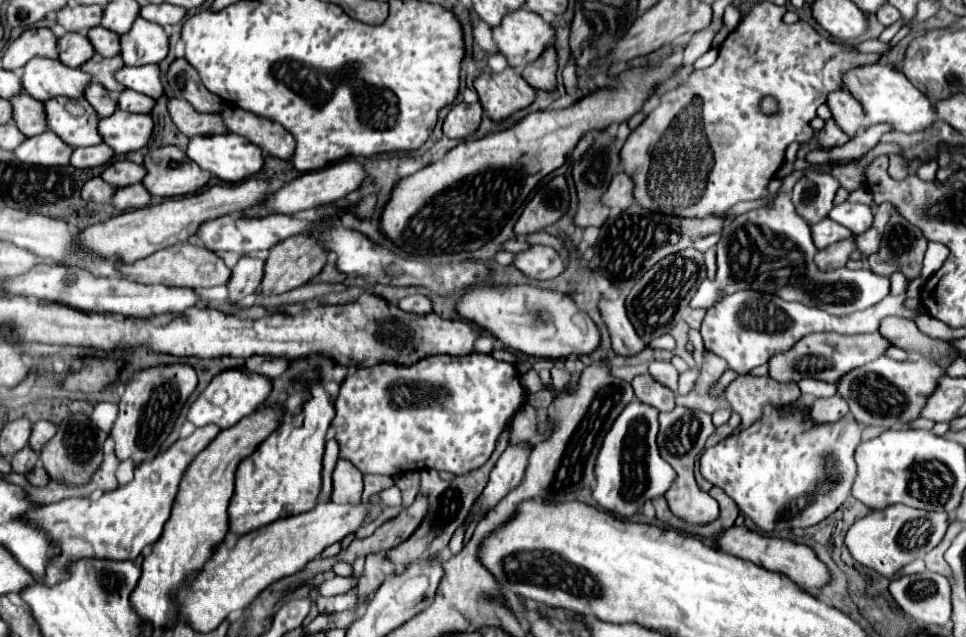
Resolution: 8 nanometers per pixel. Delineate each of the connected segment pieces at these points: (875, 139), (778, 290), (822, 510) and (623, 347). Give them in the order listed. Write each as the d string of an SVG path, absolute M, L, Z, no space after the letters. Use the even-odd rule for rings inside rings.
M878 124L878 126L870 126L862 132L858 132L850 142L846 142L844 146L838 146L838 148L832 148L832 150L825 151L822 149L814 149L813 152L809 152L805 159L807 161L816 161L817 165L826 164L828 161L834 160L858 160L862 158L864 154L868 154L878 142L880 142L880 136L884 132L890 132L892 128L888 124Z
M778 192L772 208L750 210L732 222L726 222L720 242L716 244L716 278L704 280L692 298L692 308L710 308L722 296L740 290L756 290L780 296L788 302L802 302L810 308L830 312L832 316L848 316L866 310L890 294L890 280L870 272L868 268L820 270L814 264L816 246L810 236L810 224L794 212L794 204L786 192Z
M766 406L760 422L754 422L752 426L708 448L700 458L700 470L706 480L710 480L714 486L720 486L764 532L814 526L836 512L850 496L850 488L856 476L854 450L862 440L860 436L862 428L852 418L842 418L834 424L812 424L802 414L782 416L780 408ZM800 498L806 498L808 502L796 504Z
M602 298L600 312L602 312L602 318L604 318L608 330L610 330L612 348L616 354L630 358L630 356L636 356L648 348L648 344L638 336L638 332L630 324L622 298L620 300Z

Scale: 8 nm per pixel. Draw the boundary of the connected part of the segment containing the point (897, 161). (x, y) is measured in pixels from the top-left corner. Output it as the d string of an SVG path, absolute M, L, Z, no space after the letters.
M891 154L891 159L888 172L892 178L895 180L902 180L908 176L908 170L906 168L906 163L900 155Z

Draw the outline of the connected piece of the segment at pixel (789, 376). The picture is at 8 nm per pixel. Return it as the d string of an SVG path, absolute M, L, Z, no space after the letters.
M880 332L872 334L856 334L856 336L844 336L844 334L808 334L798 344L794 344L786 352L776 352L768 366L768 376L776 382L800 382L802 378L816 378L824 382L838 382L840 376L850 372L852 368L864 366L876 358L880 358L890 342L880 336Z

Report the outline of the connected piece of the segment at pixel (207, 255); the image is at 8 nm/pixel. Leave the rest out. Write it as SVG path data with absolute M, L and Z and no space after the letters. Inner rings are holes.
M188 242L158 250L142 260L136 260L134 264L120 266L120 272L124 274L124 278L138 280L142 284L164 284L176 288L210 288L218 284L228 284L232 274L230 268L222 262L222 258L216 252L210 252L202 246L194 246Z

